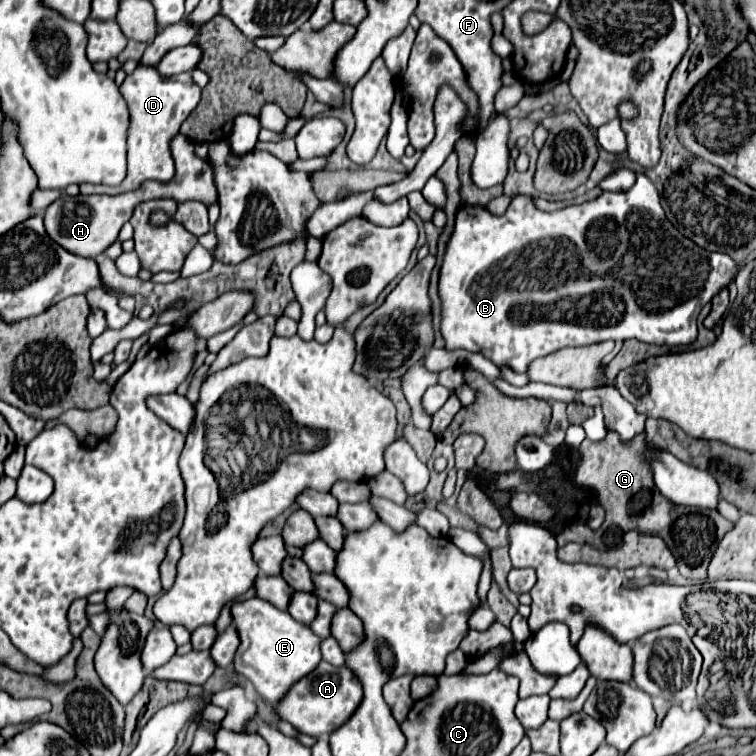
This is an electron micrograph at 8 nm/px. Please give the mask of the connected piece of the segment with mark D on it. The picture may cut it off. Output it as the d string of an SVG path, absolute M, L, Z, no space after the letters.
M138 65L132 75L126 75L124 83L120 85L120 93L126 99L130 111L130 127L128 127L128 173L126 179L118 187L80 187L82 195L106 193L118 195L132 189L138 189L140 183L148 179L156 181L170 181L174 177L174 159L170 153L170 141L178 135L182 121L194 111L200 101L200 89L192 81L192 73L178 73L174 77L162 77L154 67Z

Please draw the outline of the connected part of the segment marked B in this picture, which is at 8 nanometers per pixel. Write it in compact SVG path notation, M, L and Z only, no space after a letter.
M636 173L636 183L628 191L610 193L604 191L592 201L586 201L582 205L570 205L558 211L542 211L534 207L534 203L528 197L514 197L510 207L504 215L492 215L486 207L474 207L474 205L460 205L456 211L454 231L450 235L450 241L446 243L444 261L440 267L440 281L438 281L438 295L442 305L442 323L440 333L444 339L446 351L464 349L470 353L482 353L486 359L490 359L494 365L508 365L516 373L524 373L526 365L542 355L554 353L568 345L590 345L600 341L624 341L624 339L638 339L638 341L650 341L656 345L686 345L696 339L696 319L700 309L726 285L732 283L734 275L738 273L738 265L724 253L710 253L702 247L698 247L694 241L684 237L664 215L664 209L660 205L660 195L654 187L654 183L644 175Z

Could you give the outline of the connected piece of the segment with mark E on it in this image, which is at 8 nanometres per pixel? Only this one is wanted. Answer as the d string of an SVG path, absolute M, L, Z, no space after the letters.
M252 597L238 601L230 607L232 625L238 631L240 645L234 655L234 671L252 681L254 689L270 705L286 693L290 683L304 677L320 663L320 639L312 633L308 625L302 625L290 617L290 613L274 609L274 605Z

